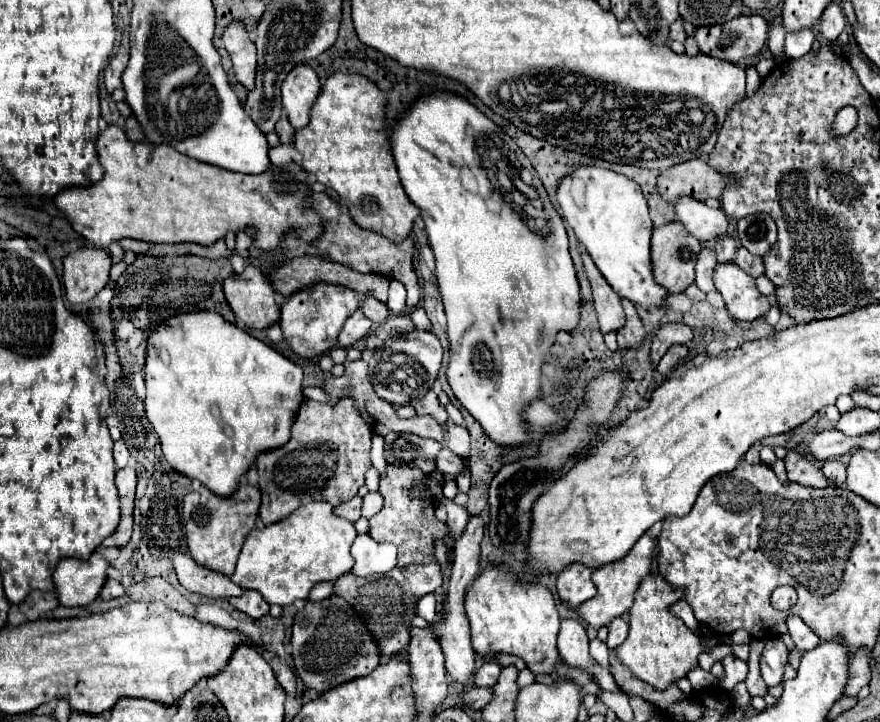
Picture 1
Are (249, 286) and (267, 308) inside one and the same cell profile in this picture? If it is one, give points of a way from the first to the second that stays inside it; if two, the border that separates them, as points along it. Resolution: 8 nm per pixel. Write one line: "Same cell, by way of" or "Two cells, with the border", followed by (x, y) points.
Same cell, by way of (260, 295)

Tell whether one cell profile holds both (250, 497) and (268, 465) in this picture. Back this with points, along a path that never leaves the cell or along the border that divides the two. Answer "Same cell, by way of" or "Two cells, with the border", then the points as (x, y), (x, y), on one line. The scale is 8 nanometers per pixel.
Two cells, with the border (258, 516), (262, 499), (259, 488)

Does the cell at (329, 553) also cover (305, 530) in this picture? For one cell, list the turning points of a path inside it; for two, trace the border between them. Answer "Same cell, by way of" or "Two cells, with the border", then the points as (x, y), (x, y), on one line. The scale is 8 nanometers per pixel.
Same cell, by way of (314, 546)

